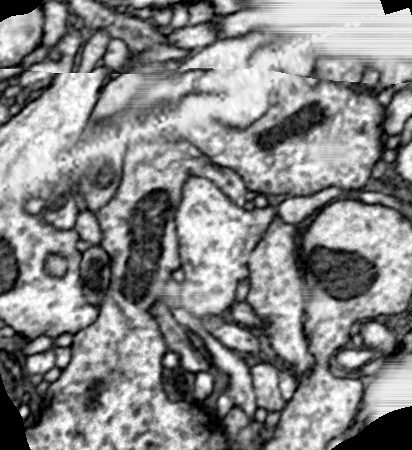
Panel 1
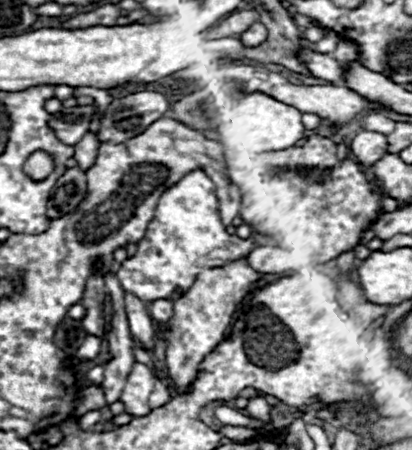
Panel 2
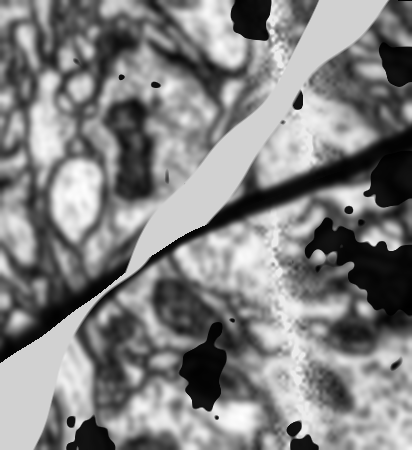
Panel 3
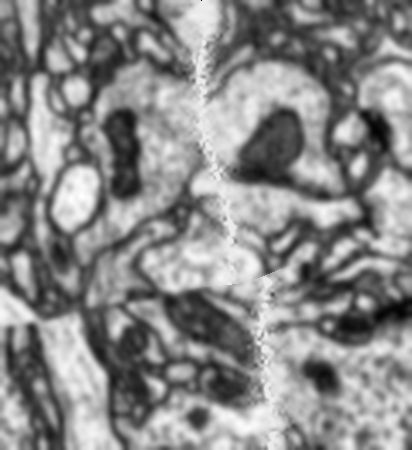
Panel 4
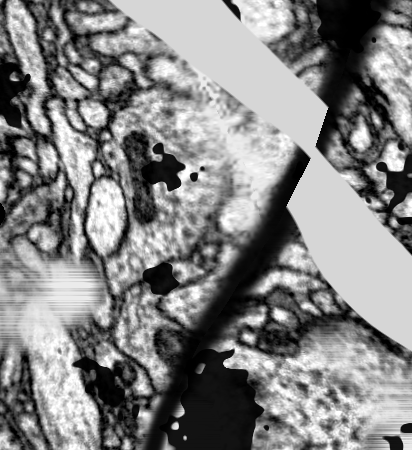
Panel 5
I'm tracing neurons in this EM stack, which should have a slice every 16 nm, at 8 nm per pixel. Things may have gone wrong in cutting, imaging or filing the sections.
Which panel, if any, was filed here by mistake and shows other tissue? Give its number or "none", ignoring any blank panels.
none

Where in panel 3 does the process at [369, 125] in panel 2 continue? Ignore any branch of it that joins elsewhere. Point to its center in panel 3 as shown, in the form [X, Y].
[65, 103]

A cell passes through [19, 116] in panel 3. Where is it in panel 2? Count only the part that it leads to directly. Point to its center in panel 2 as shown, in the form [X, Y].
[322, 66]

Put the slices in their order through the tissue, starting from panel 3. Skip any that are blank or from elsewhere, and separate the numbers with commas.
3, 4, 5, 1, 2

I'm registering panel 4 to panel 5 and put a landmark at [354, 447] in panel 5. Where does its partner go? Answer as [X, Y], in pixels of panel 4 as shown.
[403, 435]

